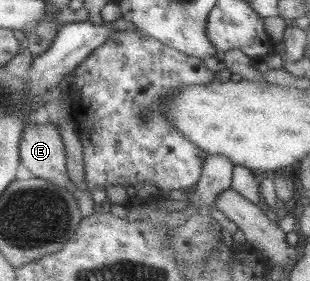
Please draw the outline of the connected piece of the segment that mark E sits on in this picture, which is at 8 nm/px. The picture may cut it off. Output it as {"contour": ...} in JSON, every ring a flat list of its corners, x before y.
{"contour":[[35,123,22,130,18,146,20,164,37,177,59,187,71,184,66,173,66,153,57,127]]}

